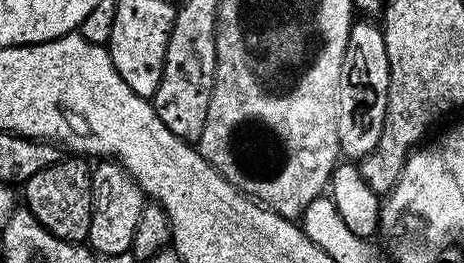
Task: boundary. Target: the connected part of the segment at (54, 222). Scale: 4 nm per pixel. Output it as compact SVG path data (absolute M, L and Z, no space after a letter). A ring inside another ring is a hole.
M61 158L54 166L46 166L23 185L22 200L34 218L54 238L62 238L71 244L87 241L92 217L92 168L84 158Z

